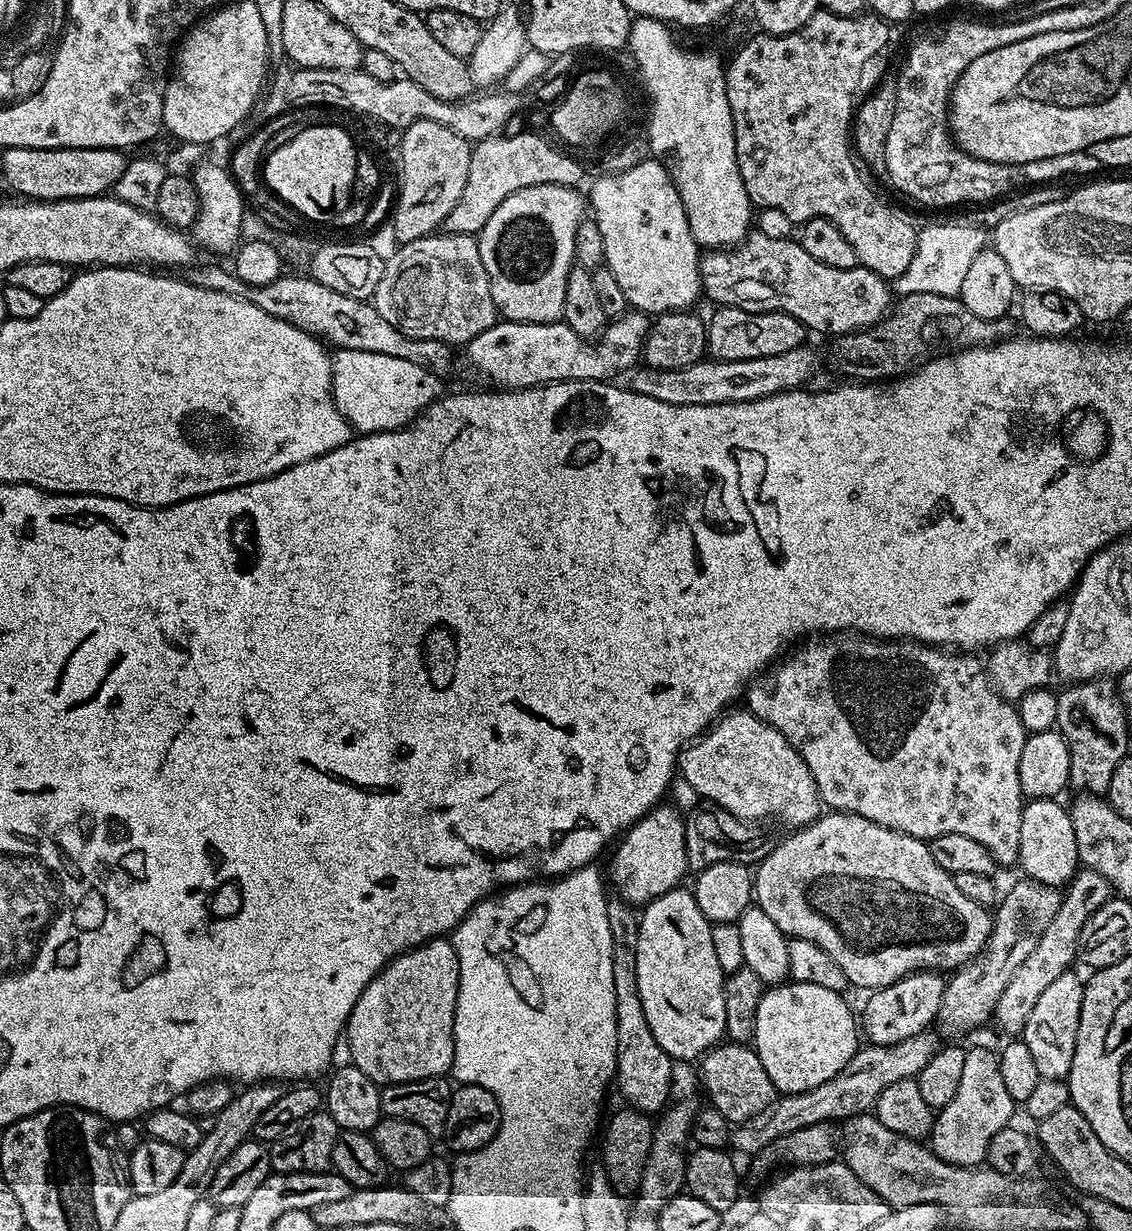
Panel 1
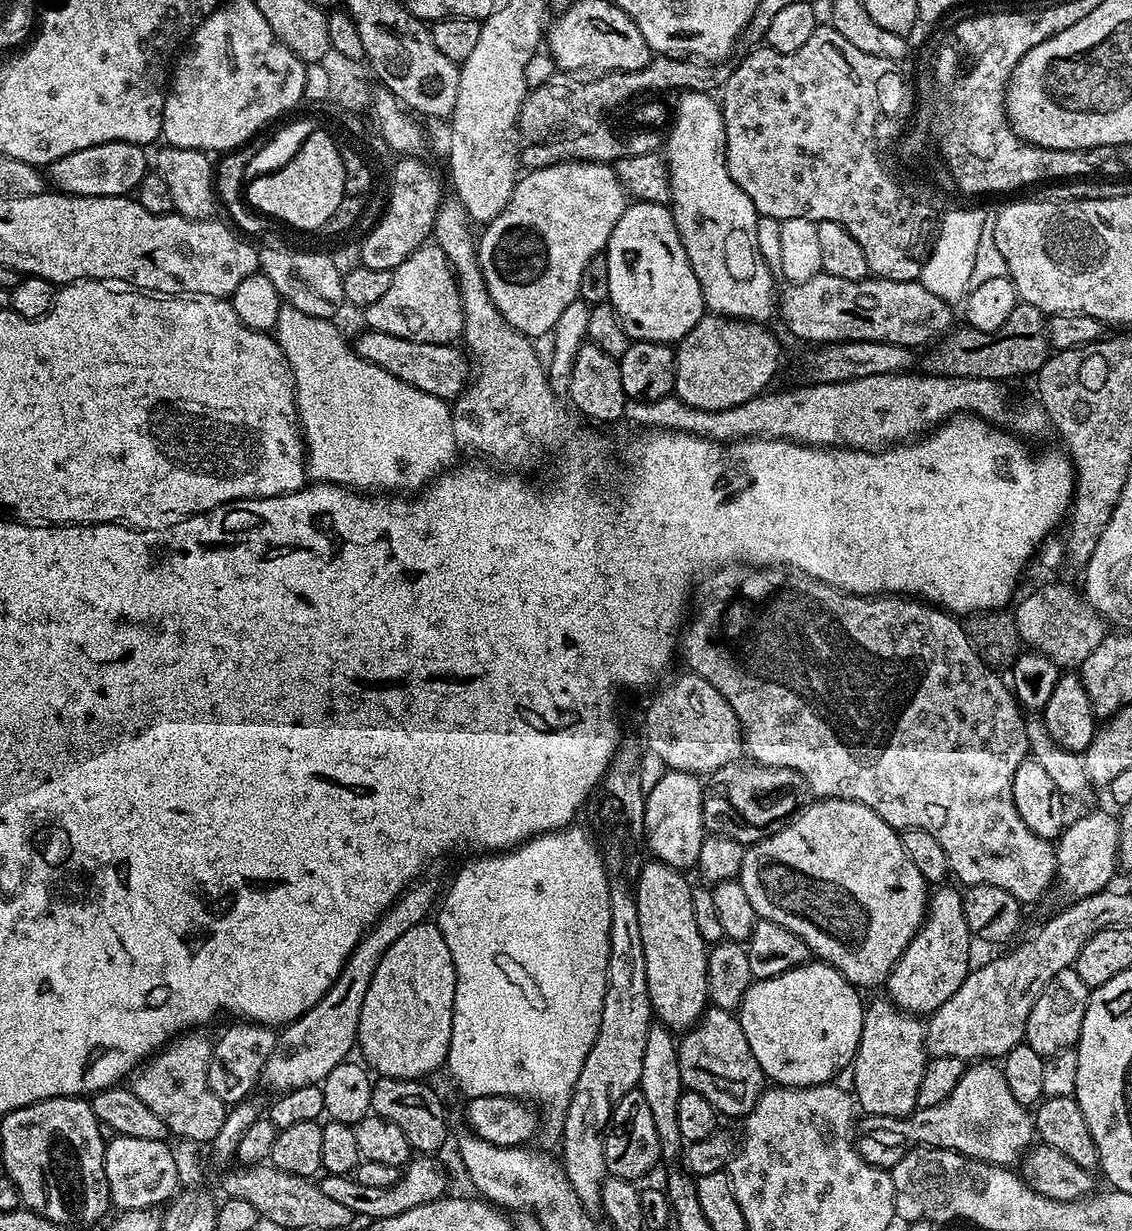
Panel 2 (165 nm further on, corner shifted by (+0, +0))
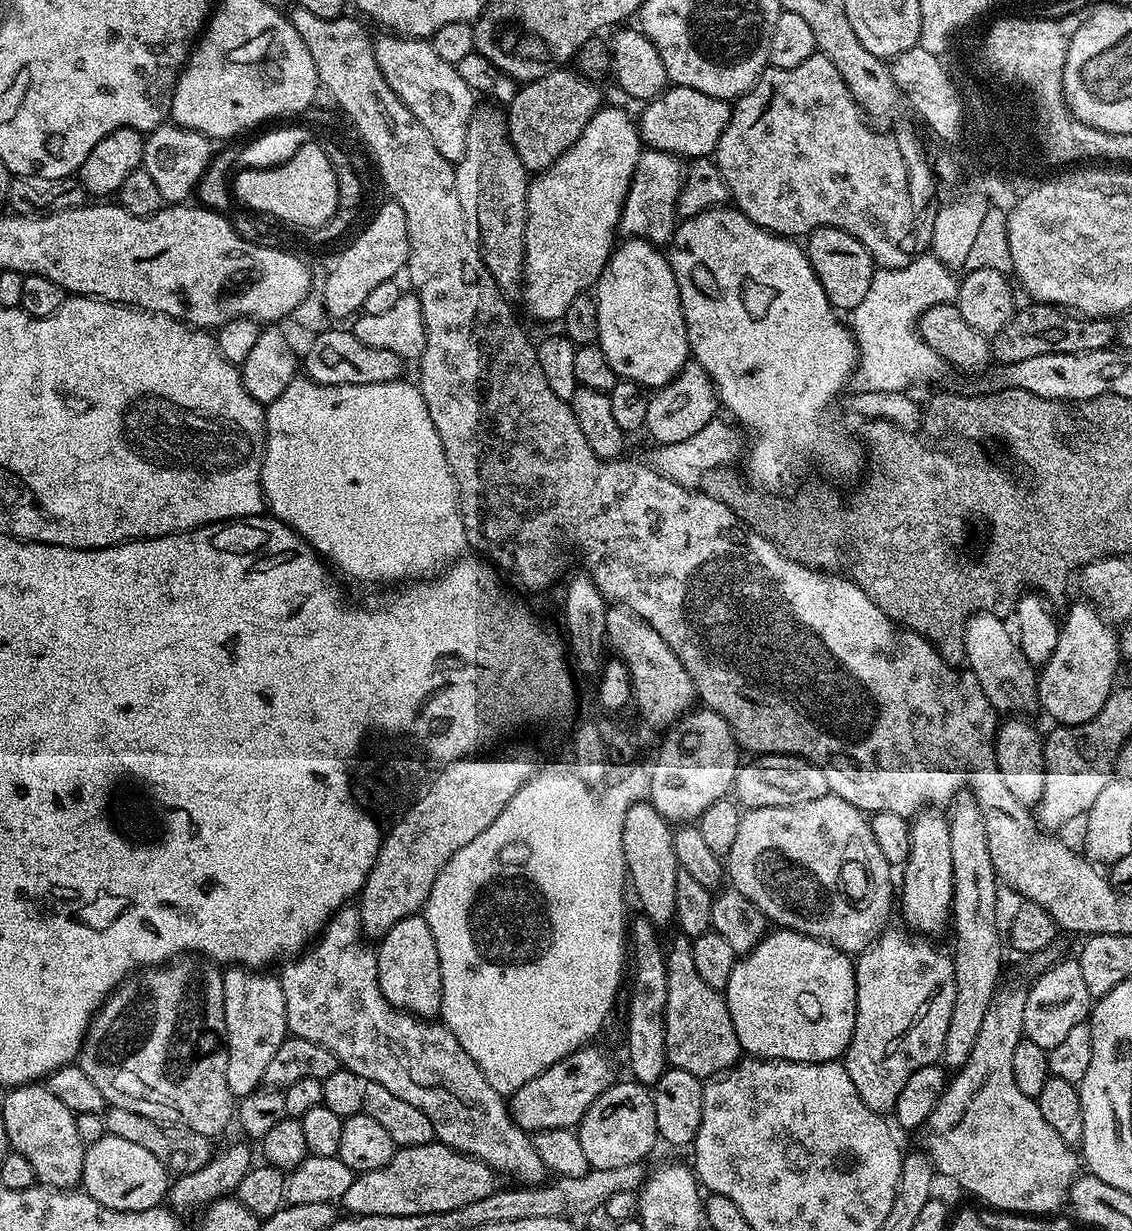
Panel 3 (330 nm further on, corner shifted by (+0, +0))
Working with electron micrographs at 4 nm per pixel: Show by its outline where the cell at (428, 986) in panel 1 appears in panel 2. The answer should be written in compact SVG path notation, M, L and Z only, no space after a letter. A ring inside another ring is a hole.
M425 922L418 926L410 926L398 942L382 954L382 962L378 962L378 970L374 970L374 978L370 978L370 990L366 990L366 998L362 1001L362 1018L358 1018L358 1034L356 1042L358 1052L361 1052L363 1063L367 1065L373 1073L380 1076L389 1076L399 1080L420 1080L428 1078L435 1068L443 1069L445 1067L448 1051L450 1050L450 1034L452 1033L452 1015L454 1014L454 990L456 989L456 971L454 970L454 958L450 958L450 946L446 946L446 938L442 938L440 928L434 922Z

